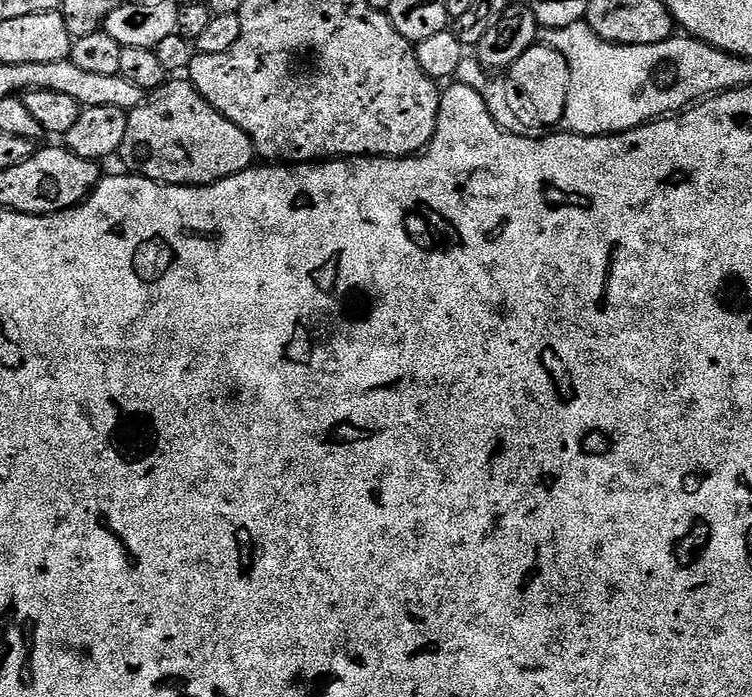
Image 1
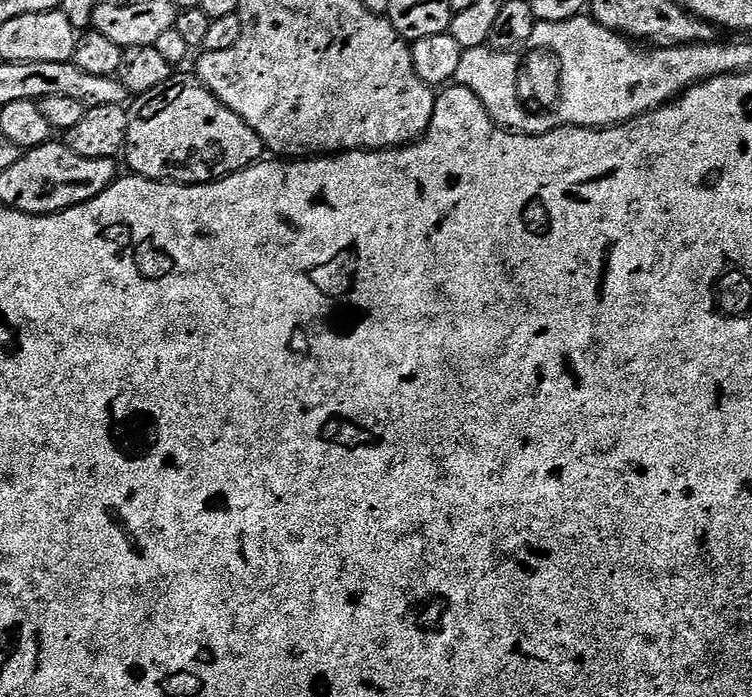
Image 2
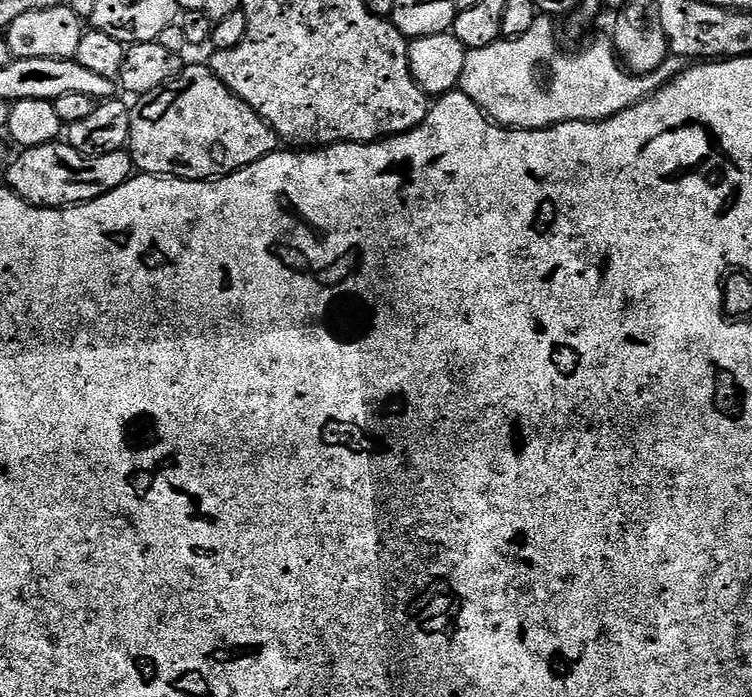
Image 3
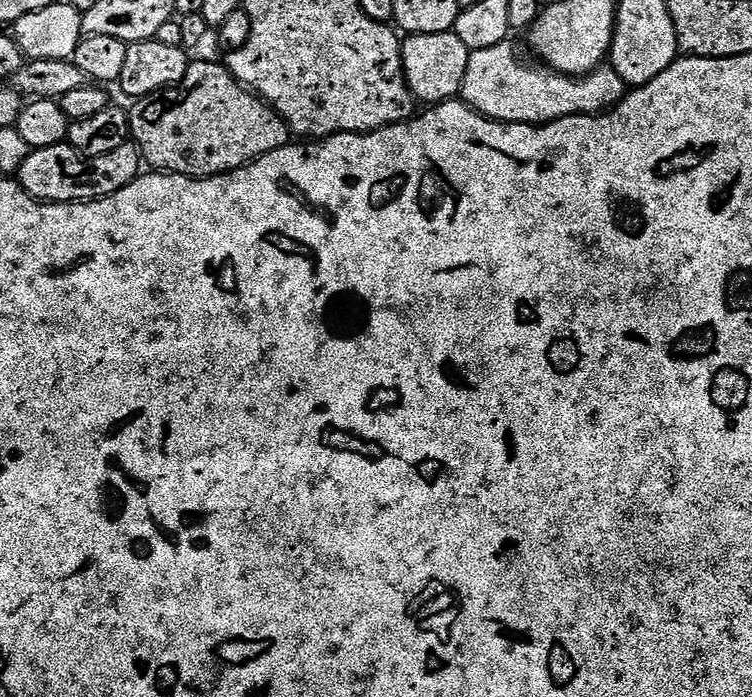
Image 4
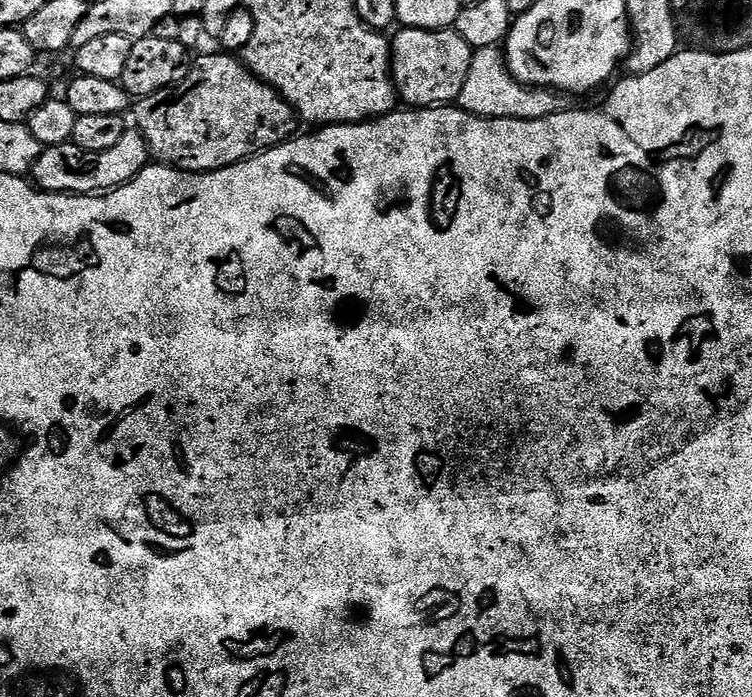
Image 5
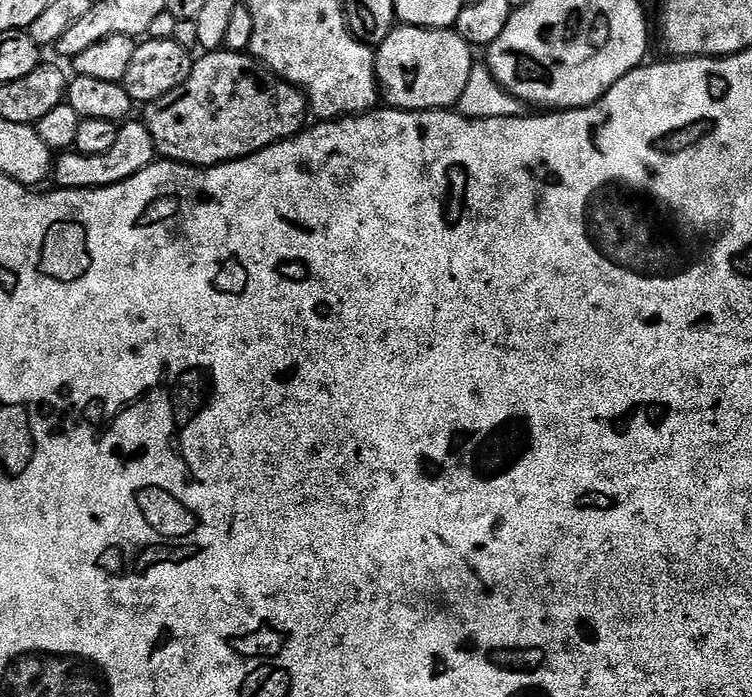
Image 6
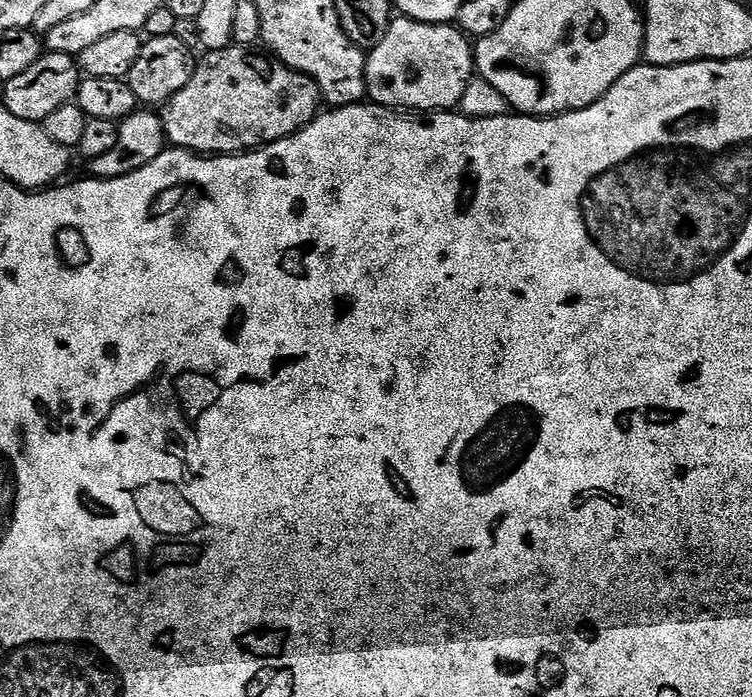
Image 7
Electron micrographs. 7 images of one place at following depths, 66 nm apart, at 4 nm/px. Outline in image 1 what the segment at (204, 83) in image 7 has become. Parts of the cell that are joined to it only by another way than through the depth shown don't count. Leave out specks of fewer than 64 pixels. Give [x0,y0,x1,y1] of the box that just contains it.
[118,78,257,186]

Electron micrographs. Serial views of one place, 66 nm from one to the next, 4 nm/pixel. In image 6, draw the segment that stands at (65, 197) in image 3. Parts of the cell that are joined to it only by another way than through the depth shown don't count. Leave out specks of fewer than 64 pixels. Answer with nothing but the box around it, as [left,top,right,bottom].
[50,118,157,188]

